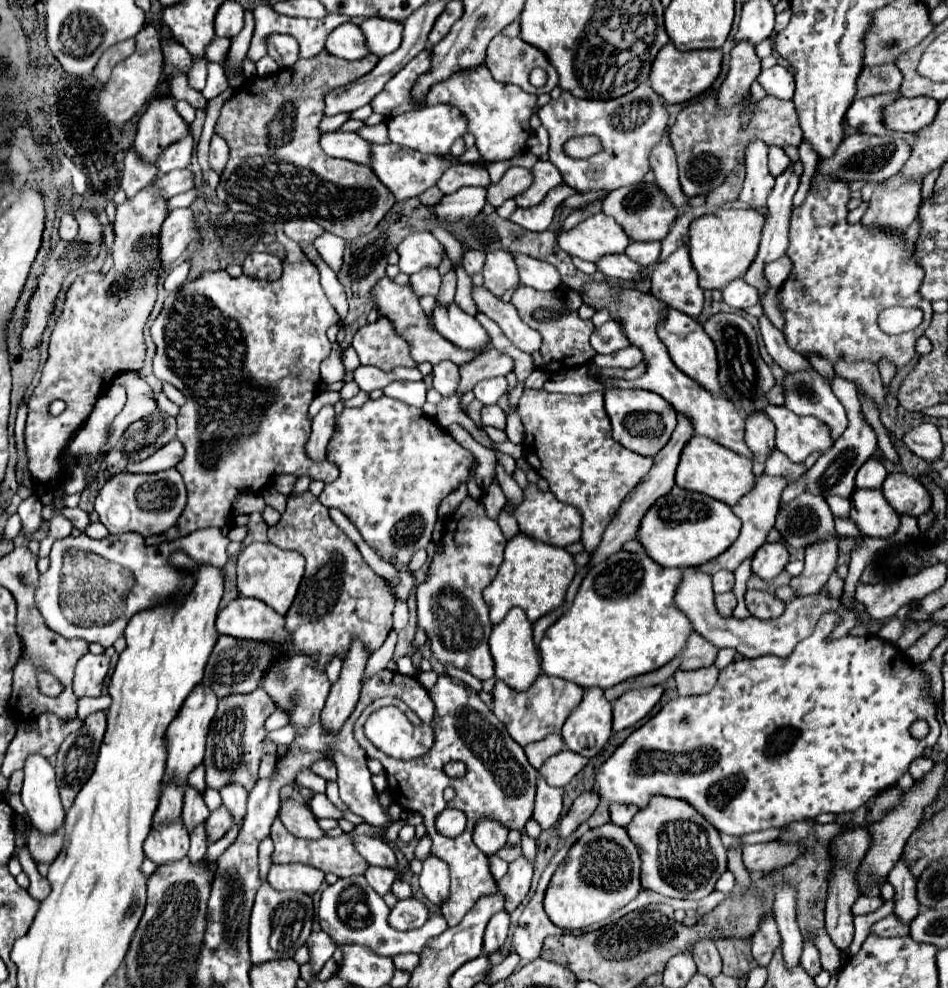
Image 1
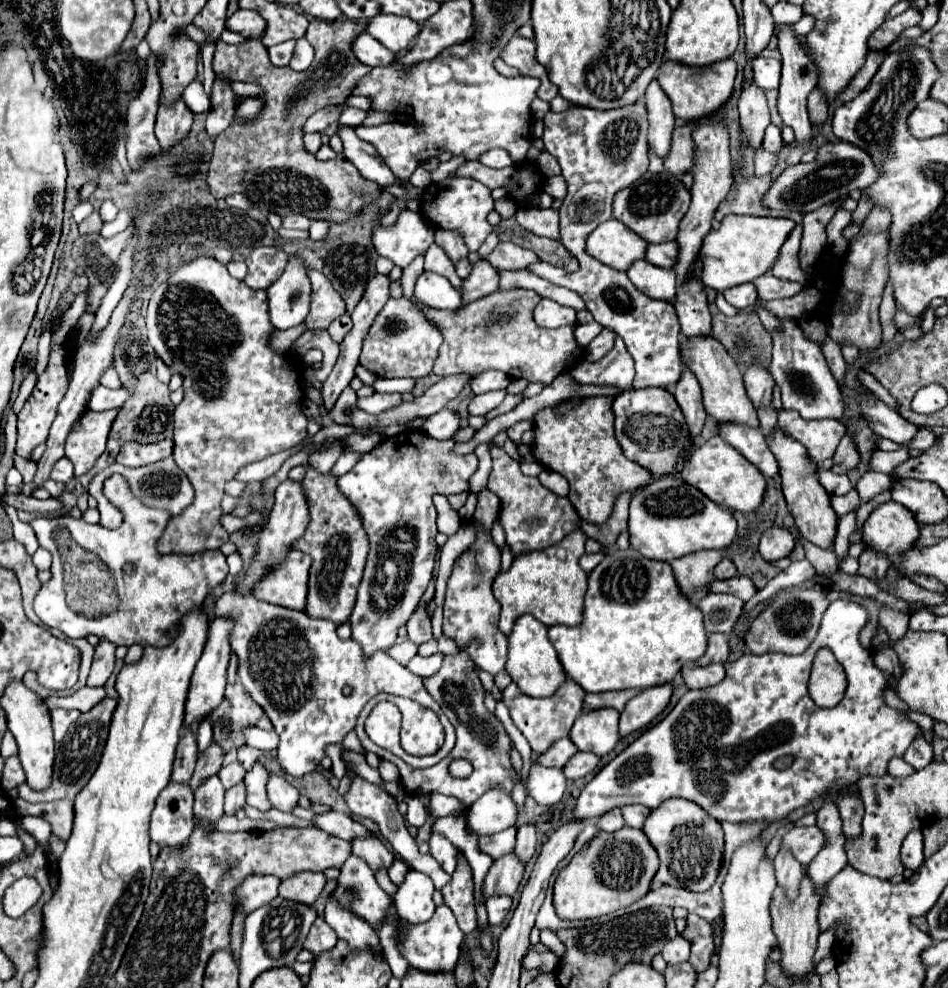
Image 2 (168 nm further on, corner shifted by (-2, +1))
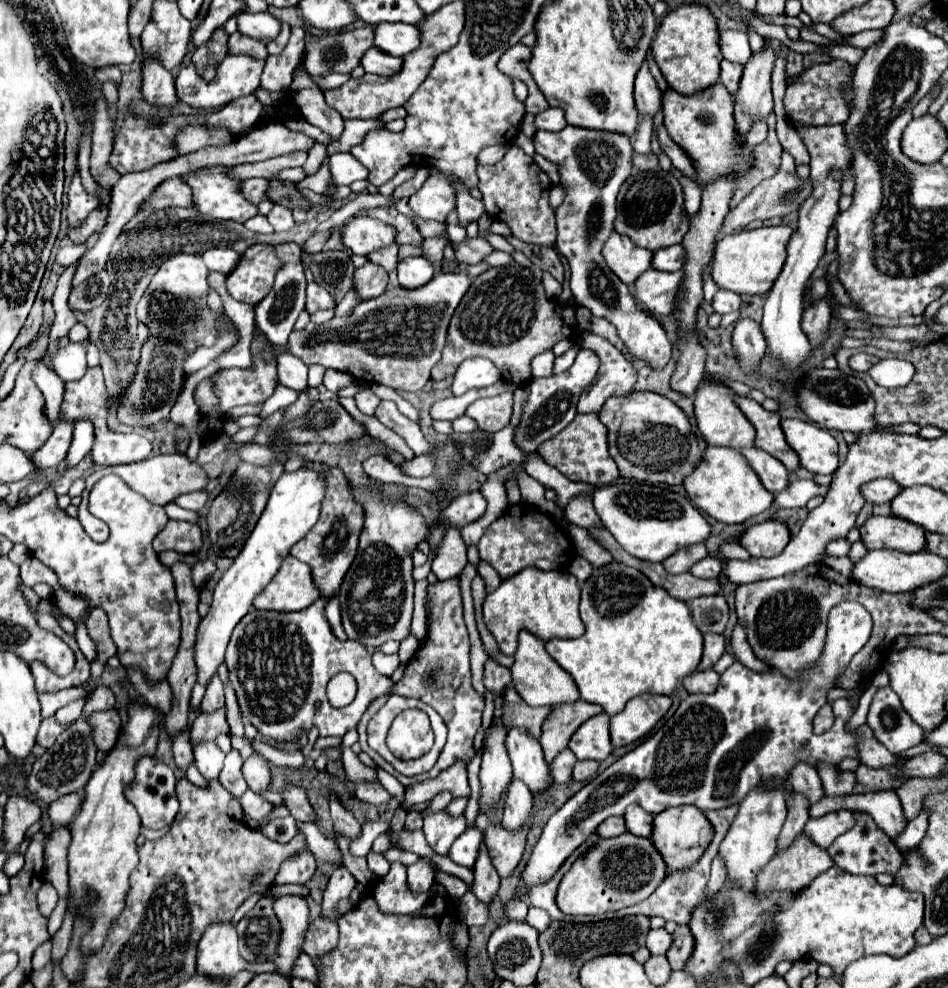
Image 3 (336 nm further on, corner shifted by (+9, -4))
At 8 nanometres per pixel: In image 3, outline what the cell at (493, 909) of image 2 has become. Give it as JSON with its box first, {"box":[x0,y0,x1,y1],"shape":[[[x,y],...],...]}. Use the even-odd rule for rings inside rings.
{"box":[472,844,500,904],"shape":[[[486,844],[480,846],[480,852],[478,852],[472,872],[474,872],[474,894],[478,896],[478,900],[490,904],[498,892],[500,876],[496,874],[496,868],[492,866]]]}

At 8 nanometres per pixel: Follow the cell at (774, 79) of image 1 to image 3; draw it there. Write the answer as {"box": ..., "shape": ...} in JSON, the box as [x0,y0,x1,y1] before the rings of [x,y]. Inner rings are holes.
{"box":[718,30,752,64],"shape":[[[718,30],[718,36],[720,36],[718,44],[720,44],[722,56],[728,58],[730,62],[744,64],[752,56],[746,32],[742,32],[742,30]]]}

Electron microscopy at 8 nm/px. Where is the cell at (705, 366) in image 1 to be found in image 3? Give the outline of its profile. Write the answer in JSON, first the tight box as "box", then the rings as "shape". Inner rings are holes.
{"box":[696,380,756,448],"shape":[[[702,380],[698,392],[696,392],[696,422],[698,430],[706,438],[710,446],[726,446],[726,448],[754,448],[756,430],[748,422],[748,418],[742,414],[742,410],[734,402],[734,392],[724,386],[716,386],[714,382]]]}

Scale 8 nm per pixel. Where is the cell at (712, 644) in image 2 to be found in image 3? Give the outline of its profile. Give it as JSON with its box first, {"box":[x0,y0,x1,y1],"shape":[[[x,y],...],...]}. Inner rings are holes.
{"box":[698,634,724,670],"shape":[[[704,634],[704,656],[702,656],[698,670],[712,668],[722,654],[724,654],[724,636],[722,634]]]}

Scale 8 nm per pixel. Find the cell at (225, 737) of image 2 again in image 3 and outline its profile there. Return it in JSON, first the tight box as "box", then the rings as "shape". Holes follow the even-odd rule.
{"box":[200,674,224,712],"shape":[[[214,674],[208,682],[208,688],[206,688],[206,694],[200,702],[200,710],[202,712],[214,712],[216,708],[224,706],[224,692],[222,692],[222,680],[218,674]]]}

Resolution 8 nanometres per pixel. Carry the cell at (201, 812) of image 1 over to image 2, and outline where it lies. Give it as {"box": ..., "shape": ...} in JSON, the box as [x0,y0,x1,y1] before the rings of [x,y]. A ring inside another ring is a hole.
{"box":[189,743,223,791],"shape":[[[211,743],[211,747],[203,755],[199,755],[195,773],[189,781],[191,789],[195,791],[195,787],[199,787],[199,783],[207,781],[211,775],[217,775],[221,769],[221,763],[223,763],[223,753],[219,753],[219,747],[215,747],[215,743]]]}

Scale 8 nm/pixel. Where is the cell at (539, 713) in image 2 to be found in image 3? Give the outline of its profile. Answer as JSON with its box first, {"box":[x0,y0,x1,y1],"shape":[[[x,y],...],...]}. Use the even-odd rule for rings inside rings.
{"box":[504,686,550,738],"shape":[[[510,686],[508,694],[504,696],[504,722],[508,726],[508,730],[512,726],[524,726],[528,728],[532,734],[536,734],[536,738],[540,738],[540,730],[542,730],[542,722],[548,716],[550,708],[532,708],[528,706],[520,694]]]}

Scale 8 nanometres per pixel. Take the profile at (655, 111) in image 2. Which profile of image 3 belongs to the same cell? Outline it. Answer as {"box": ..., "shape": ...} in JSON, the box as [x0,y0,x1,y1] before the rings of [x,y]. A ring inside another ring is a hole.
{"box":[634,62,660,116],"shape":[[[642,62],[640,70],[636,74],[634,100],[636,100],[636,108],[640,110],[640,116],[656,114],[660,108],[660,90],[648,70],[648,62]]]}

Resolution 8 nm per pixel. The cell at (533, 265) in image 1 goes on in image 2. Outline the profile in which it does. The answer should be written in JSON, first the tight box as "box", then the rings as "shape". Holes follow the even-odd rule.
{"box":[487,243,539,271],"shape":[[[499,243],[493,253],[487,257],[487,261],[491,261],[491,265],[499,267],[499,269],[507,269],[507,271],[519,271],[519,269],[527,269],[529,265],[537,263],[539,257],[533,251],[527,251],[515,243]]]}

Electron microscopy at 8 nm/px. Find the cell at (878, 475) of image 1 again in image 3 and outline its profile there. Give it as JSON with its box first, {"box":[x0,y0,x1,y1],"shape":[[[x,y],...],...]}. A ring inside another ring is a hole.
{"box":[864,478,902,504],"shape":[[[878,478],[874,482],[864,484],[864,498],[872,504],[892,502],[900,492],[902,492],[902,486],[898,486],[890,478]]]}

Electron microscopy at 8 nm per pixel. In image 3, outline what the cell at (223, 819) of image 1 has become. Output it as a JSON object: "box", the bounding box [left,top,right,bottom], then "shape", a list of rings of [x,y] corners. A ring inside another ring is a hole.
{"box":[220,748,248,798],"shape":[[[234,748],[226,754],[224,768],[220,772],[220,782],[224,784],[224,788],[230,790],[230,794],[234,794],[234,798],[244,794],[244,790],[248,788],[248,784],[244,782],[244,776],[242,776],[242,758],[240,758],[238,750],[234,750]]]}

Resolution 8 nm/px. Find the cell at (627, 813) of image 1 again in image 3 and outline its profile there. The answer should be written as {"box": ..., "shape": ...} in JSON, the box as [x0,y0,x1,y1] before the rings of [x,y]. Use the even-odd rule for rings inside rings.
{"box":[624,806,654,838],"shape":[[[628,806],[624,818],[626,818],[628,832],[632,832],[634,836],[648,838],[652,834],[654,814],[648,814],[644,808],[640,808],[640,806]]]}

